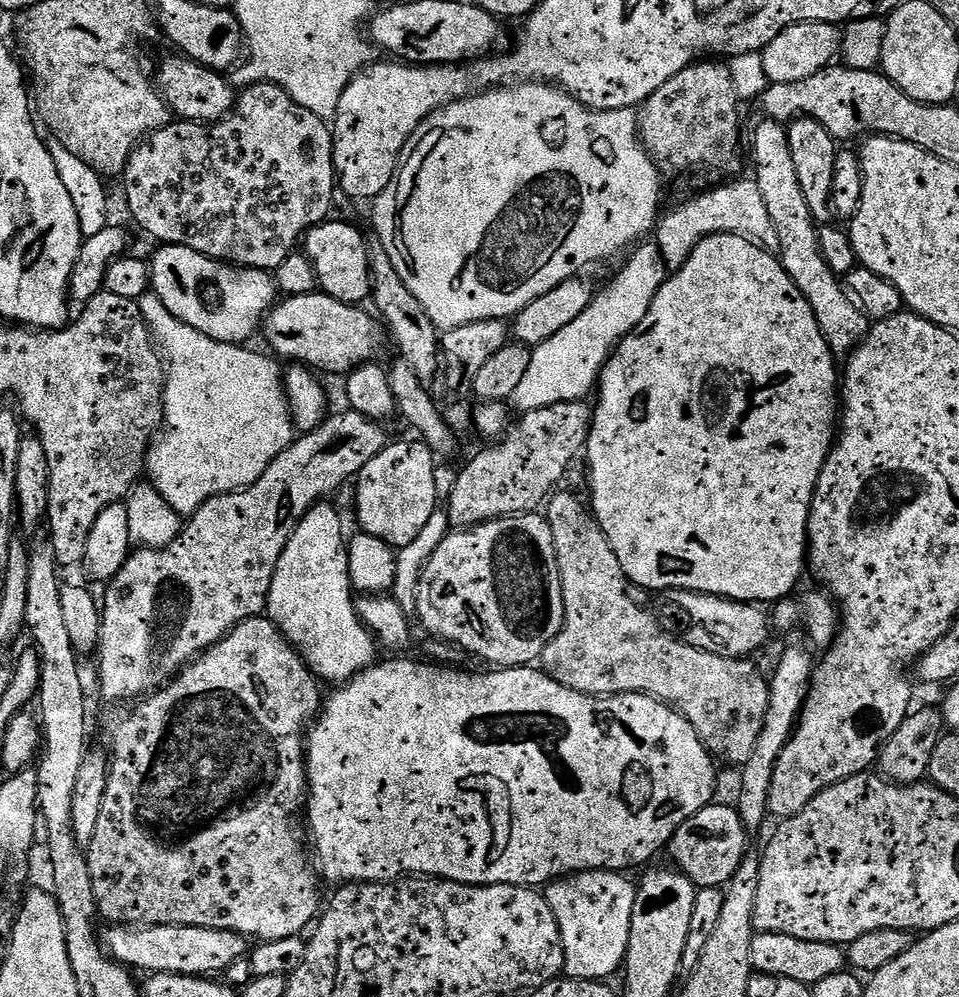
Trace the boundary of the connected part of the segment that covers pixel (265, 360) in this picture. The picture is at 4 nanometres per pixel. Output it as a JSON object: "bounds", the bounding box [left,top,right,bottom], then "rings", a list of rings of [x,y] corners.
{"bounds":[138,294,294,518],"rings":[[[145,294],[138,303],[166,365],[164,422],[162,431],[148,450],[146,476],[170,506],[174,506],[181,517],[188,518],[210,498],[249,488],[258,482],[258,478],[266,474],[266,466],[292,445],[294,425],[286,384],[282,379],[282,368],[280,372],[271,355],[251,352],[248,346],[218,342],[194,330],[194,326],[186,326],[186,322],[174,318],[174,314],[166,310],[155,294]]]}

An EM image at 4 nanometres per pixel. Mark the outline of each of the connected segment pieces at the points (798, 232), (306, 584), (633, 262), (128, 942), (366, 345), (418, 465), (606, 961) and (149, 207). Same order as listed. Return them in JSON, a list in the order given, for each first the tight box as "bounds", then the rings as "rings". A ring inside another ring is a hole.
[{"bounds":[752,118,869,357],"rings":[[[764,118],[761,121],[752,132],[752,160],[756,163],[754,179],[758,190],[762,190],[762,199],[770,214],[775,247],[780,247],[779,262],[786,274],[790,274],[794,286],[802,290],[802,298],[810,302],[810,310],[814,310],[814,318],[818,318],[818,330],[822,338],[826,338],[833,356],[847,357],[868,333],[869,317],[864,315],[841,277],[830,270],[826,258],[822,258],[818,221],[810,214],[810,206],[806,206],[798,174],[794,171],[794,154],[790,154],[787,127],[779,120]]]},{"bounds":[266,503,378,686],"rings":[[[326,503],[313,505],[290,535],[286,550],[282,550],[274,582],[270,582],[266,616],[303,658],[313,676],[340,686],[377,663],[378,645],[356,612],[344,524]]]},{"bounds":[511,243,670,413],"rings":[[[641,243],[632,254],[625,262],[624,269],[601,292],[599,289],[593,295],[590,306],[586,306],[574,322],[558,330],[554,338],[546,338],[546,342],[532,348],[530,367],[526,369],[526,375],[511,399],[513,405],[520,407],[521,413],[584,400],[588,395],[593,395],[608,357],[615,352],[620,340],[630,334],[642,318],[646,318],[646,310],[650,310],[650,302],[654,302],[654,294],[658,294],[670,275],[656,243]]]},{"bounds":[102,924,250,977],"rings":[[[118,924],[103,933],[102,943],[109,956],[129,969],[141,968],[144,974],[169,972],[179,976],[215,977],[227,973],[238,958],[250,951],[249,937],[234,930],[214,930],[202,926],[182,926],[181,924],[149,924],[129,926]]]},{"bounds":[262,290,386,374],"rings":[[[319,290],[301,296],[290,296],[281,299],[264,317],[262,336],[268,339],[269,346],[273,348],[271,351],[277,357],[285,356],[286,359],[292,360],[288,362],[299,362],[320,374],[325,374],[324,372],[347,374],[359,364],[369,363],[375,357],[372,355],[383,346],[384,336],[386,340],[386,332],[381,321],[366,309],[364,306],[338,302],[338,298],[327,296]]]},{"bounds":[356,438,438,550],"rings":[[[415,438],[416,440],[400,440],[397,444],[389,443],[383,448],[380,453],[370,463],[360,471],[356,484],[356,516],[360,519],[359,531],[365,536],[373,536],[374,538],[382,538],[382,542],[386,542],[390,547],[397,550],[410,546],[410,542],[414,542],[414,538],[418,538],[418,534],[422,531],[422,526],[426,526],[426,521],[430,519],[430,514],[438,511],[436,504],[436,463],[437,457],[428,449],[427,444],[423,439]]]},{"bounds":[545,871,636,980],"rings":[[[584,871],[559,877],[545,887],[547,904],[554,910],[555,920],[562,934],[564,972],[569,979],[604,980],[621,969],[629,946],[630,915],[633,914],[636,897],[636,884],[626,877],[627,875],[618,872]]]},{"bounds":[124,82,337,270],"rings":[[[271,82],[250,84],[239,93],[235,109],[231,116],[216,121],[215,124],[195,124],[193,120],[177,119],[176,124],[168,124],[165,128],[157,127],[148,133],[137,144],[124,167],[124,196],[128,199],[128,208],[132,216],[161,245],[177,244],[190,250],[198,250],[198,254],[206,254],[215,260],[223,260],[241,268],[262,268],[275,270],[286,262],[290,253],[297,251],[298,245],[314,226],[324,223],[333,215],[332,195],[337,195],[336,167],[332,153],[332,128],[323,116],[306,110],[282,86]]]}]

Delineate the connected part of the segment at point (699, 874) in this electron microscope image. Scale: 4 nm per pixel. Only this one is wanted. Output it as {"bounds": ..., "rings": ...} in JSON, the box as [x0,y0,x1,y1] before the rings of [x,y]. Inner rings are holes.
{"bounds":[666,802,750,889],"rings":[[[713,802],[707,804],[698,814],[686,818],[682,826],[673,834],[668,843],[666,856],[669,856],[676,871],[691,878],[697,889],[724,888],[738,870],[742,858],[750,851],[749,829],[744,827],[739,811],[728,804]]]}

